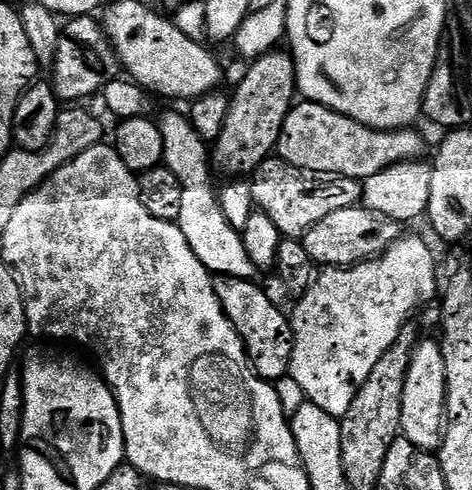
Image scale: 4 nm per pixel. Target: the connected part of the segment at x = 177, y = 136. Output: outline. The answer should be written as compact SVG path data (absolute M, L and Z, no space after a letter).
M168 112L159 117L158 123L164 139L164 163L182 182L182 214L178 221L182 234L186 234L186 242L190 242L190 250L216 276L233 276L243 280L256 280L258 270L254 262L246 254L246 246L240 233L226 222L226 214L222 214L217 185L212 185L213 165L210 163L209 145L194 130L187 115Z

